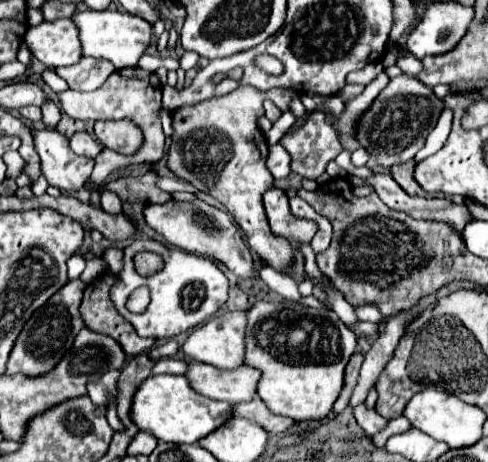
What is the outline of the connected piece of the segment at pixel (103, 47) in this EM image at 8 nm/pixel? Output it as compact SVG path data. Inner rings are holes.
M84 10L84 12L76 12L72 16L72 22L76 24L76 28L80 32L78 36L80 36L80 42L82 42L82 54L84 56L94 56L94 58L106 58L118 70L128 68L128 66L136 66L136 62L142 56L144 48L152 40L152 26L148 22L144 22L138 16L118 12L118 10L104 10L104 12Z

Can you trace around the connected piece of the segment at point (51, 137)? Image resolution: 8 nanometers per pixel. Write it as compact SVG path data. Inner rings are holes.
M34 130L34 144L40 156L42 174L50 186L62 192L78 192L90 178L94 160L76 156L64 134L56 130Z

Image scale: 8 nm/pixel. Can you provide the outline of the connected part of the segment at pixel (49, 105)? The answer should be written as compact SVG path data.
M46 100L44 104L42 104L42 122L46 124L46 126L56 126L58 124L58 120L60 120L60 108L52 102L52 100Z

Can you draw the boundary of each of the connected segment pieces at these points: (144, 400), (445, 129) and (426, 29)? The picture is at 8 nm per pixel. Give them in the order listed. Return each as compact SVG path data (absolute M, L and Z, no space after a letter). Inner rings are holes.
M172 374L146 378L138 386L130 408L130 418L140 432L148 432L158 440L172 444L198 442L200 438L210 434L210 430L216 430L222 422L226 422L228 414L230 414L228 402L216 402L206 396L200 396L188 386L184 376L172 376Z
M443 109L436 126L428 134L424 148L414 157L416 163L438 152L446 142L452 127L453 112Z
M454 2L430 4L422 22L408 38L408 48L416 58L428 54L444 54L458 44L458 38L466 34L472 8Z

